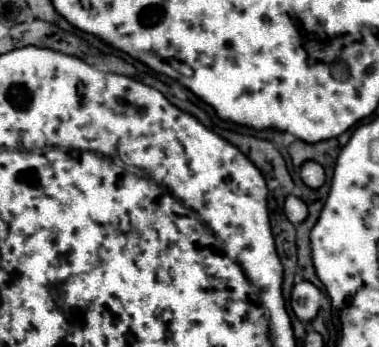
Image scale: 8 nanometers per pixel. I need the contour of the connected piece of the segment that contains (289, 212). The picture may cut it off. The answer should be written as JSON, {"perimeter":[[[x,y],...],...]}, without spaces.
{"perimeter":[[[288,195],[286,201],[284,201],[284,213],[290,219],[290,223],[296,225],[296,223],[302,223],[306,219],[308,207],[306,207],[306,203],[302,199],[298,199],[294,195]]]}

